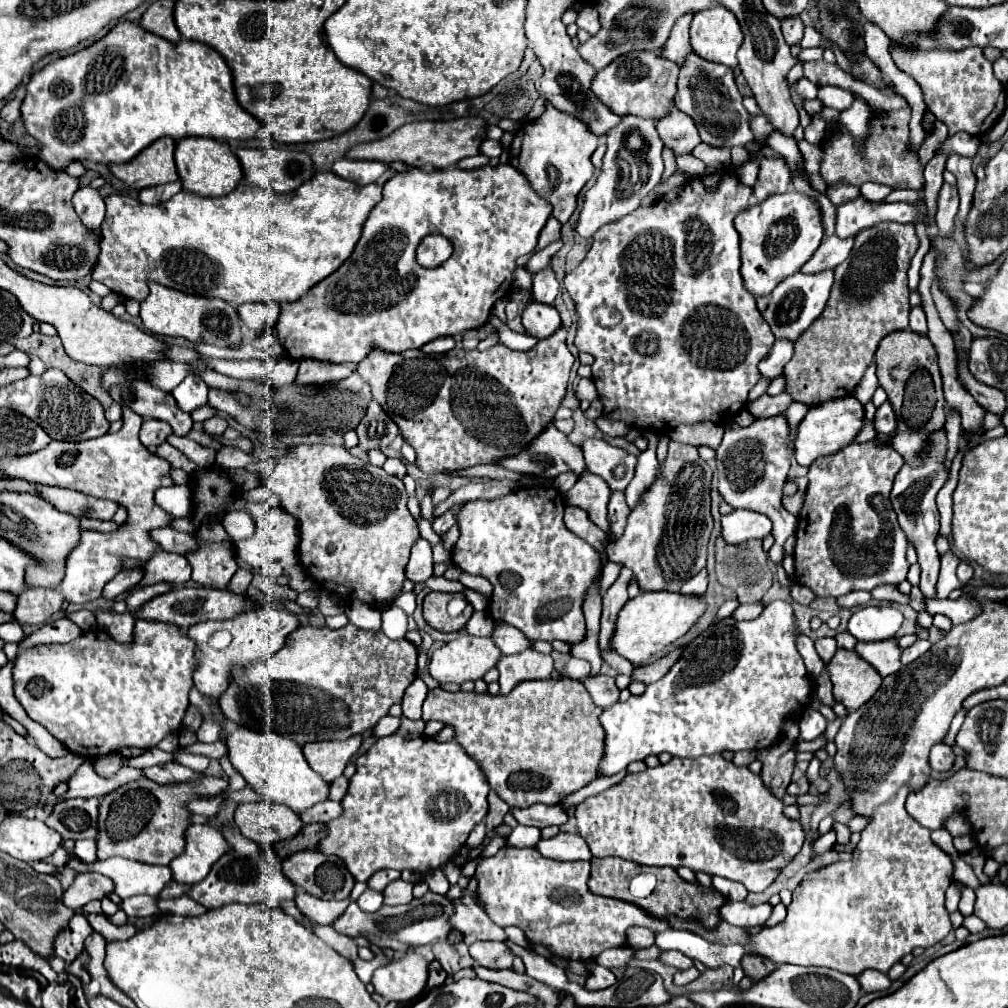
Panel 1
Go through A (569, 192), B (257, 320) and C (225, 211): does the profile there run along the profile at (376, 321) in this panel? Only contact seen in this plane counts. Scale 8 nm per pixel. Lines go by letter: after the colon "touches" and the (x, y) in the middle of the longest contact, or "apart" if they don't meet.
A: touches (531, 187)
B: touches (278, 316)
C: touches (347, 258)

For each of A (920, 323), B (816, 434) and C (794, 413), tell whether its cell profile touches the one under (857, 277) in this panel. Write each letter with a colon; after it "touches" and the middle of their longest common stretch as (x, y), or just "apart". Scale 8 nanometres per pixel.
A: touches (908, 318)
B: touches (832, 399)
C: touches (801, 402)

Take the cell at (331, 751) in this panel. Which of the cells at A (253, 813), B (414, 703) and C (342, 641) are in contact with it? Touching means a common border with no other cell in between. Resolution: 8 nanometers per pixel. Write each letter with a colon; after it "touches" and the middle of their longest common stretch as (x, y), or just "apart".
A: apart
B: apart
C: touches (331, 740)

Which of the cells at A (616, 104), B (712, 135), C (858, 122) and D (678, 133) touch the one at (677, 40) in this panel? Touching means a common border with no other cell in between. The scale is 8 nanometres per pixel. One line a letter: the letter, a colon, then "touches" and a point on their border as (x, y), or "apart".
A: touches (668, 59)
B: touches (685, 60)
C: apart
D: apart

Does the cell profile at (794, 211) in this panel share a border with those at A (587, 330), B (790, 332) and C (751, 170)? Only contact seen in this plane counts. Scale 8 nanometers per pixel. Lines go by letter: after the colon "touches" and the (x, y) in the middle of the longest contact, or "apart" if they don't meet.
A: touches (739, 252)
B: touches (781, 282)
C: apart

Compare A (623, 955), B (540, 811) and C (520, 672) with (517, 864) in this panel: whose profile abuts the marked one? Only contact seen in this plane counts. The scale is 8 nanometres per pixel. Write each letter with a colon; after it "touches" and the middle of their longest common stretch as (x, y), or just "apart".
A: touches (609, 948)
B: apart
C: apart

